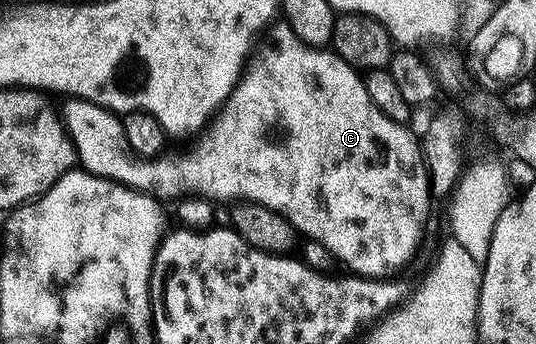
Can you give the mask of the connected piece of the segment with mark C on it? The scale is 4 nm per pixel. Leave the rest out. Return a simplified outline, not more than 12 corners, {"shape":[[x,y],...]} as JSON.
{"shape":[[270,25],[172,156],[68,99],[82,171],[246,202],[391,278],[431,216],[410,127]]}

